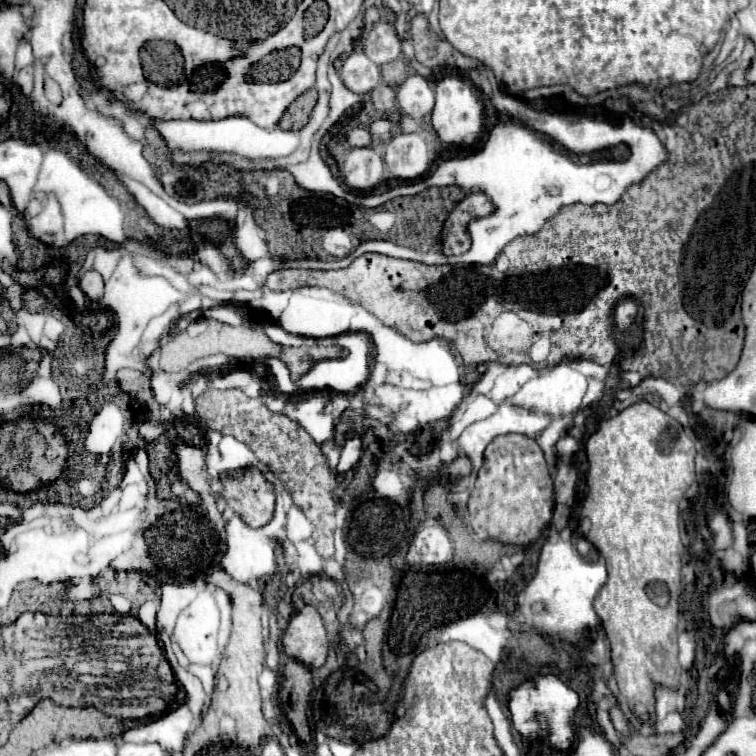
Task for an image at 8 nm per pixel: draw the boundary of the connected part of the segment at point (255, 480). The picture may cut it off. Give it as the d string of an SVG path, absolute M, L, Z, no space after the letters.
M251 469L237 479L223 481L227 505L251 527L263 527L273 517L275 491L259 469Z

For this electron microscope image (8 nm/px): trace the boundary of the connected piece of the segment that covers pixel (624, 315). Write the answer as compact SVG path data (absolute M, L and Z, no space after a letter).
M625 298L619 301L614 308L614 319L619 329L625 329L633 317L637 316L639 303L633 298Z

